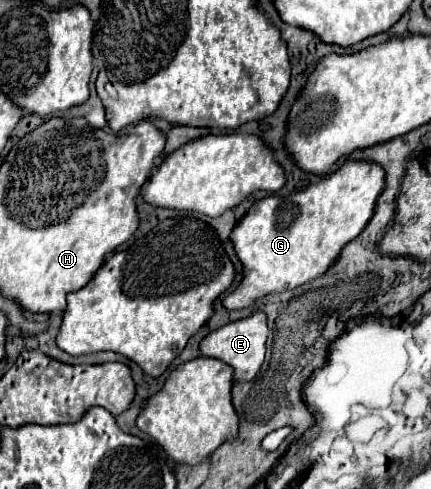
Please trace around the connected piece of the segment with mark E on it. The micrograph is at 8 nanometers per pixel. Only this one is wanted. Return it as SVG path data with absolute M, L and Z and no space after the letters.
M257 311L247 319L239 319L233 323L227 323L215 331L211 331L203 341L201 341L201 353L205 357L215 357L225 361L235 369L235 381L251 381L263 361L265 361L265 337L267 337L267 327L265 327L265 313Z

